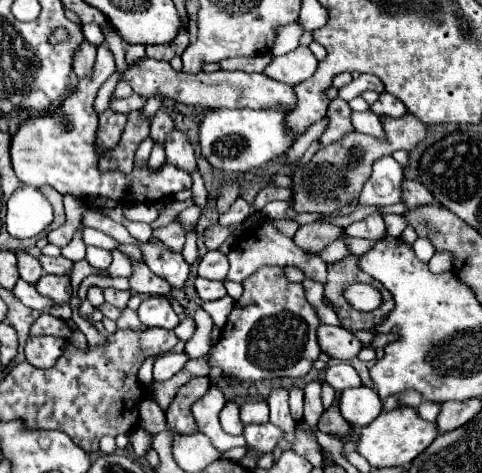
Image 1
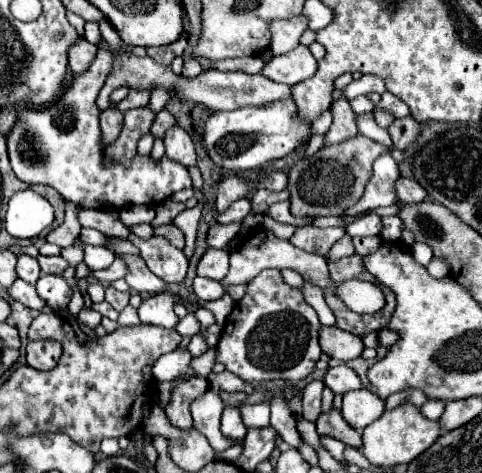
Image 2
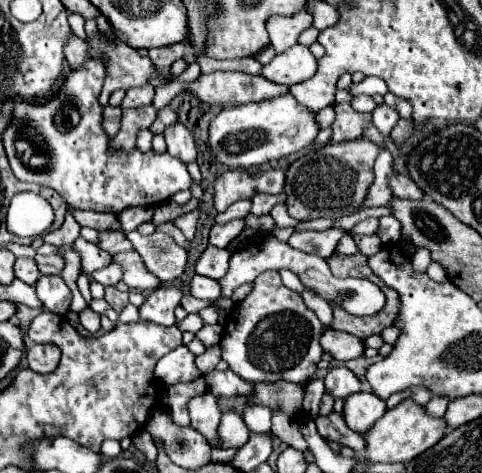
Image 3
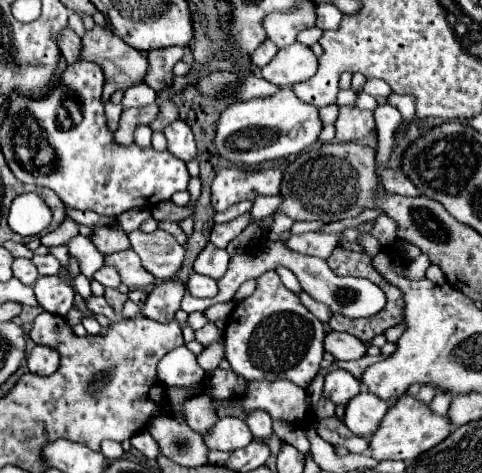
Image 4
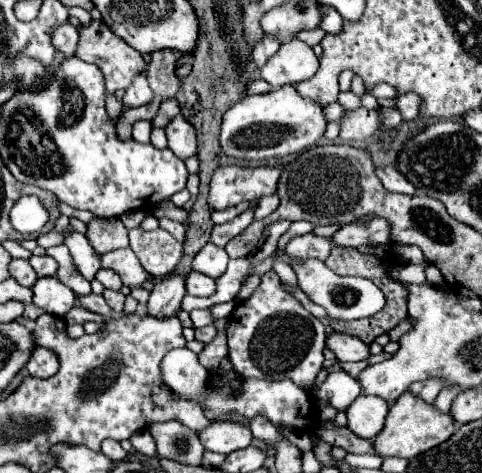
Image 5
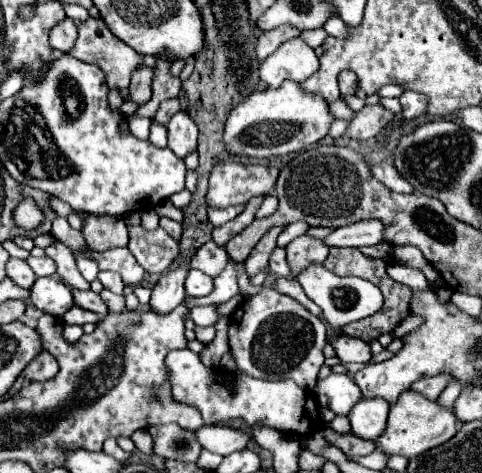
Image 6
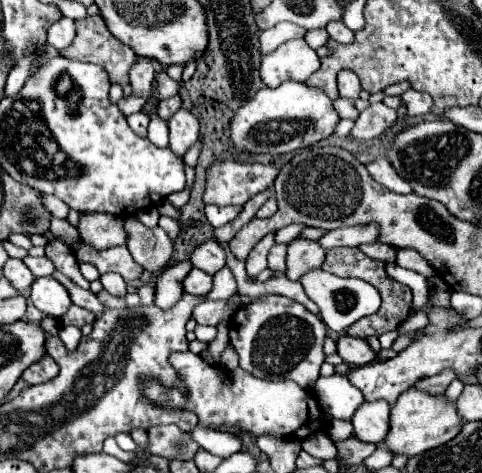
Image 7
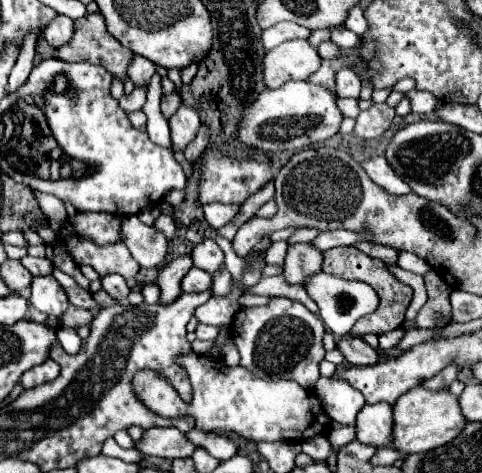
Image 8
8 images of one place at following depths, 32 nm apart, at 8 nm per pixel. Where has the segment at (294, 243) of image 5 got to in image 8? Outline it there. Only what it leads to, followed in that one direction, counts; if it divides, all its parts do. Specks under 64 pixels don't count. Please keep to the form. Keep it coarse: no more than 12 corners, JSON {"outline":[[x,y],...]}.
{"outline":[[312,244],[288,246],[284,280],[304,286],[320,272],[322,252]]}

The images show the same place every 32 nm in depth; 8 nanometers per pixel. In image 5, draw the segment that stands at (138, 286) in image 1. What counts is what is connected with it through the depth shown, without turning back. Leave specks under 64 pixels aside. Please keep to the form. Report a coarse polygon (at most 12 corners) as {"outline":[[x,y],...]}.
{"outline":[[130,248],[100,254],[102,268],[128,288],[144,286],[146,270]]}

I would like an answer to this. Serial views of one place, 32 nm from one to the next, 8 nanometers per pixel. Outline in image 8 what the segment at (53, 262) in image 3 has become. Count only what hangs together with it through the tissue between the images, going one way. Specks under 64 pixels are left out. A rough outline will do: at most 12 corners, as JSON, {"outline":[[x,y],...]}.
{"outline":[[24,256],[22,266],[32,276],[52,274],[48,258]]}

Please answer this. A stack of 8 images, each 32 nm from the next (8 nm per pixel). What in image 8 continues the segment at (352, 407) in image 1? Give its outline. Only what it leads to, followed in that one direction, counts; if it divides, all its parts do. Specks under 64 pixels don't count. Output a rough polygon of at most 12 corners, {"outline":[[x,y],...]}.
{"outline":[[366,404],[356,418],[362,444],[392,444],[392,406]]}

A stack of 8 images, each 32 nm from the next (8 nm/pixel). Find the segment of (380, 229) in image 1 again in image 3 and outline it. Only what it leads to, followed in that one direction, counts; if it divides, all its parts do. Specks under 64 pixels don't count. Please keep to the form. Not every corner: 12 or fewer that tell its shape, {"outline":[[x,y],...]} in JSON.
{"outline":[[368,218],[352,228],[354,234],[374,234],[378,218]]}

